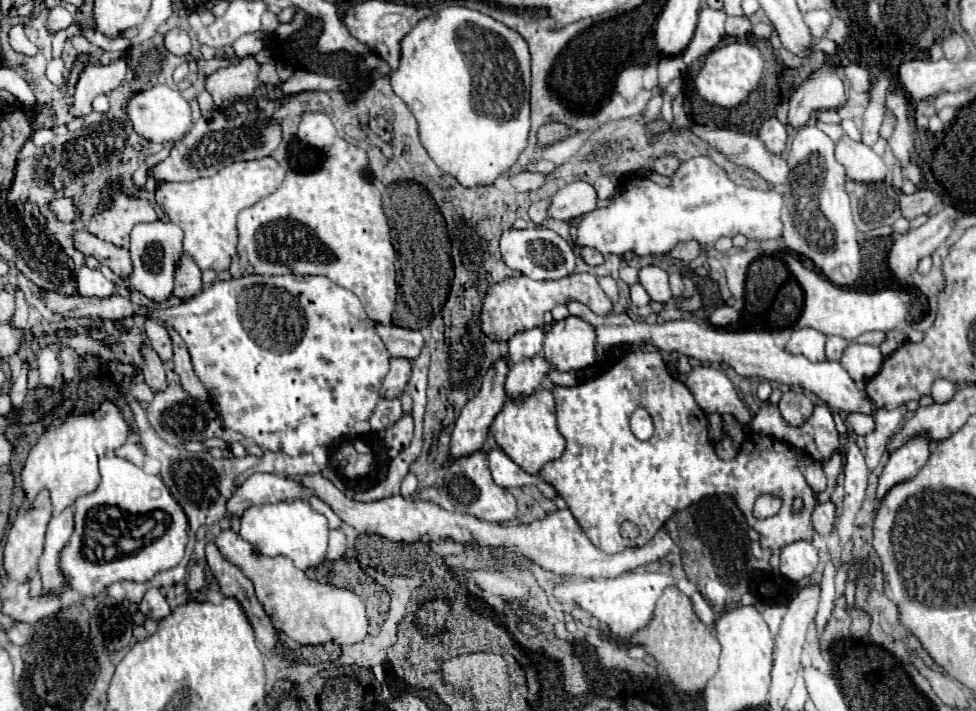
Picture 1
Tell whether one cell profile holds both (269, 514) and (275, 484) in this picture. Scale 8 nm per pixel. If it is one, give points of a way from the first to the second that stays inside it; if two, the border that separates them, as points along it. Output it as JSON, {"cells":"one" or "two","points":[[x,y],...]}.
{"cells":"two","points":[[240,518],[253,505],[260,503],[273,504],[284,500],[289,502],[295,499],[307,500],[316,512],[322,513],[325,517]]}

